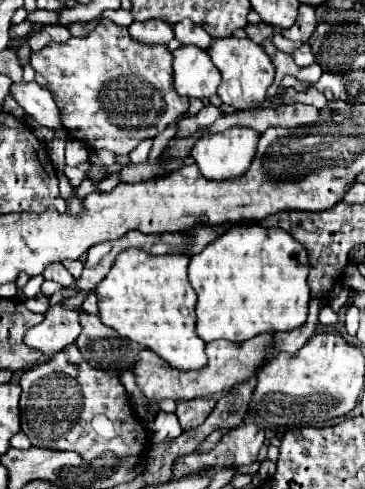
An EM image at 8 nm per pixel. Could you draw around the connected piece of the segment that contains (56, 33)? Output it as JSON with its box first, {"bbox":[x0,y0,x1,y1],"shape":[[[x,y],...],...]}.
{"bbox":[28,25,72,51],"shape":[[[44,25],[42,29],[38,29],[38,31],[34,31],[32,35],[30,35],[30,39],[28,39],[28,43],[30,43],[30,47],[32,47],[32,51],[38,51],[38,49],[42,49],[44,45],[48,45],[48,43],[52,43],[52,41],[68,41],[72,35],[70,35],[70,31],[68,31],[68,27],[62,27],[62,25]]]}

